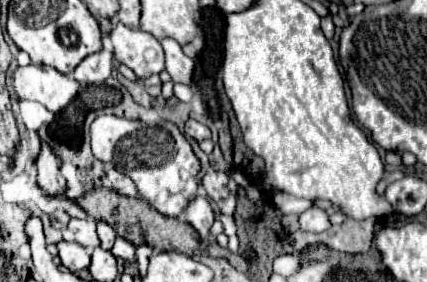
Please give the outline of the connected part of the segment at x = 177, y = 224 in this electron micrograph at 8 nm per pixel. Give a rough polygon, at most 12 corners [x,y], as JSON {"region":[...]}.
{"region":[[108,188],[80,198],[90,218],[108,222],[136,246],[204,252],[180,218],[158,214],[142,198]]}

